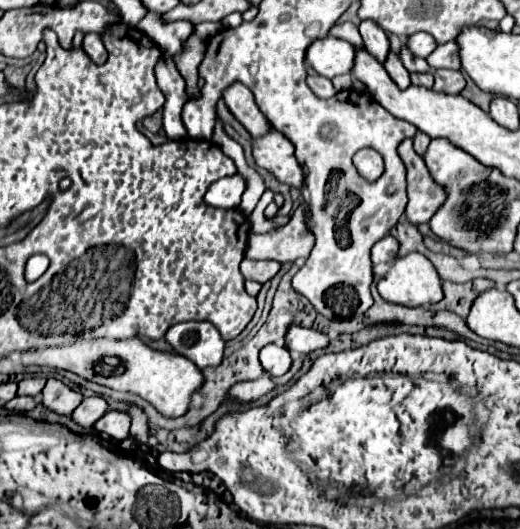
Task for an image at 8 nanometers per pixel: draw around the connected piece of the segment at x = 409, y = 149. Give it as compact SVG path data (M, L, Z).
M407 138L399 144L399 156L407 168L407 194L409 204L405 216L411 224L425 224L433 216L433 210L445 200L445 192L431 180L429 170L421 156L413 150L413 140Z

